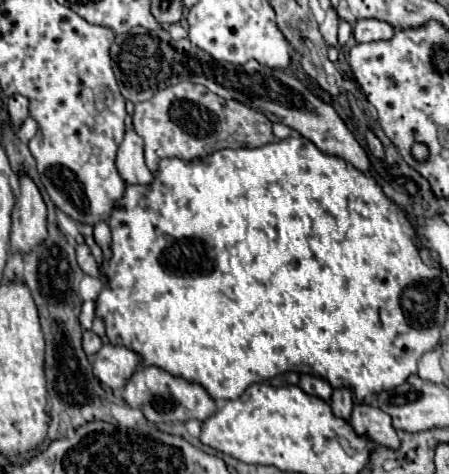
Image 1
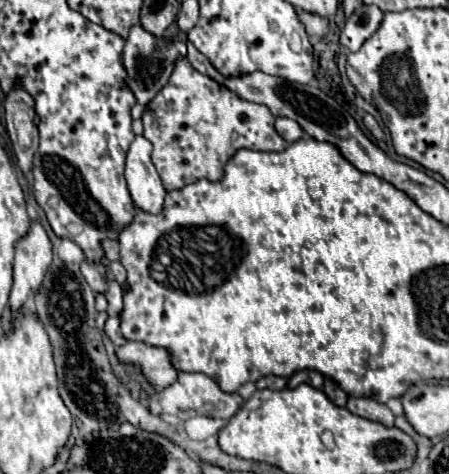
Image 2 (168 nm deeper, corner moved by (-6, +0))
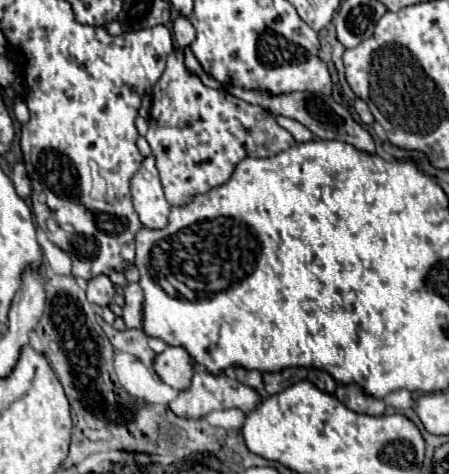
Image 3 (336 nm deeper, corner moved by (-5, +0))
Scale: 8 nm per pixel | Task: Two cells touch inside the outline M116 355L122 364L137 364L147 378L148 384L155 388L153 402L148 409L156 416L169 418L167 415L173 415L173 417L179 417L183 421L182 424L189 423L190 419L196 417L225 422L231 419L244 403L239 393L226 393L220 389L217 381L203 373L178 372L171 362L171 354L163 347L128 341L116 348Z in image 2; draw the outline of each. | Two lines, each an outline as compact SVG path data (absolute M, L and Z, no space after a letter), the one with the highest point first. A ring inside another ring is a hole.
M128 341L116 348L116 355L122 364L137 364L155 391L166 389L178 378L178 370L171 362L171 354L163 347Z
M178 372L173 385L166 389L155 391L153 402L150 403L149 410L156 416L169 418L167 415L179 417L182 424L189 423L189 420L196 417L212 418L213 421L225 422L235 415L236 410L244 403L241 395L237 392L226 393L221 390L217 381L203 373Z

